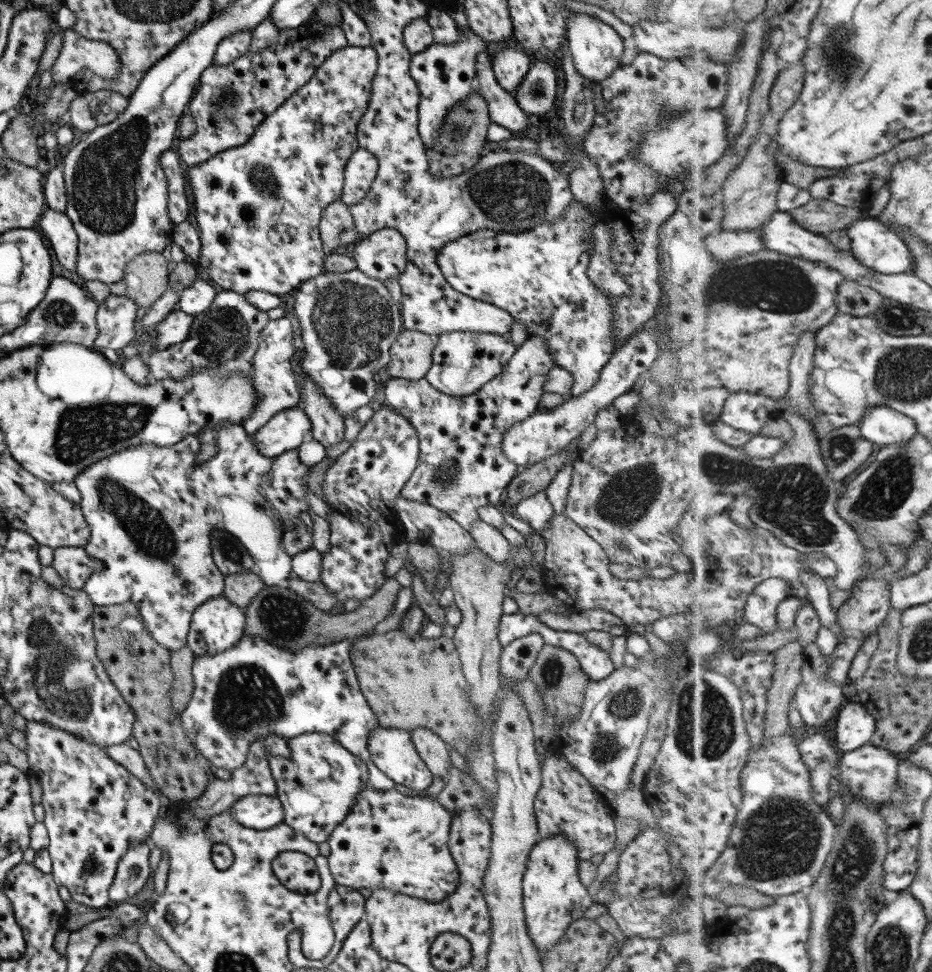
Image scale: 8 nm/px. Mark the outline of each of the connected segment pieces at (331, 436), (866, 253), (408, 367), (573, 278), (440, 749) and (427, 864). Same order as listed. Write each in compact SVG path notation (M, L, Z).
M305 374L300 384L300 408L310 420L309 438L315 439L324 448L341 442L344 424L333 403L318 391L311 377Z
M863 218L847 229L851 252L865 266L878 274L912 272L914 261L908 245L885 223L876 218Z
M403 328L397 335L397 338L395 338L395 341L389 346L388 354L390 361L386 364L386 373L390 377L404 378L407 381L424 378L432 363L431 354L433 354L435 342L435 335Z
M572 199L557 221L519 233L489 229L474 231L445 244L436 258L443 279L457 293L504 310L515 321L526 324L526 338L541 338L545 342L555 366L567 370L572 376L568 397L579 396L592 388L598 381L601 368L618 348L612 337L612 322L617 318L612 315L612 304L615 302L610 302L610 298L615 296L597 291L585 275L590 257L587 247L587 229L590 225L591 220L582 204Z
M415 728L410 734L411 742L425 768L431 775L441 777L446 782L447 770L451 766L448 757L449 746L431 730L425 730L425 728Z
M369 784L362 786L350 812L327 838L330 850L327 857L328 869L334 883L347 888L367 888L371 891L386 888L427 902L443 900L455 890L458 883L458 870L447 846L451 817L452 812L445 810L435 797L404 795L395 789L377 790Z

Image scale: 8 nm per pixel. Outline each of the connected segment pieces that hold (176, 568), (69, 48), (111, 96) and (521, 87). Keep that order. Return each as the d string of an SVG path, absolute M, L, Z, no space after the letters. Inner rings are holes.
M242 425L221 426L218 432L216 432L216 440L214 441L216 442L217 452L213 455L213 458L208 458L208 460L204 460L203 462L196 462L196 454L200 451L200 440L196 435L185 435L179 442L173 443L171 446L159 447L150 444L131 446L129 449L120 450L99 459L97 462L93 462L93 464L77 474L72 481L77 491L80 492L78 505L90 530L90 538L88 538L83 548L87 556L95 562L93 572L86 578L82 591L85 592L88 600L94 606L120 605L122 602L134 604L140 614L143 628L153 637L153 640L157 644L170 651L179 650L186 646L190 616L193 614L194 609L207 602L207 600L222 595L225 576L219 572L212 561L210 550L210 532L214 528L221 528L239 538L239 541L253 559L257 575L264 582L265 586L284 586L286 578L292 572L290 556L282 547L283 532L280 518L268 505L265 497L259 494L259 485L261 485L262 478L271 470L274 457L266 457L264 454L258 453L258 450L253 446L252 438L243 430Z
M71 28L63 29L61 48L50 68L51 84L68 82L83 68L93 79L107 79L119 67L117 53L106 42L83 38Z
M96 90L77 94L65 112L66 124L83 133L91 132L97 126L113 122L128 103L128 97L112 90Z
M531 61L529 70L525 73L524 79L518 84L518 87L511 92L511 96L517 103L517 106L526 114L543 116L549 110L553 110L553 101L555 100L556 82L553 68L545 62Z

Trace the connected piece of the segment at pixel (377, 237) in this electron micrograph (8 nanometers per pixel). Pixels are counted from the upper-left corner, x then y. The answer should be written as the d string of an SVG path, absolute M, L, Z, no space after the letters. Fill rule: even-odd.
M385 227L359 238L348 251L355 261L355 269L381 283L397 280L408 261L406 243L393 228Z

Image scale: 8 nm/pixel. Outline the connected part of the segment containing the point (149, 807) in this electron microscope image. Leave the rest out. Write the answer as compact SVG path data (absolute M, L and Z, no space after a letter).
M26 721L23 736L29 764L27 773L37 777L42 788L40 804L44 810L42 824L48 836L46 851L52 862L50 873L58 885L67 888L73 902L91 909L101 908L108 900L108 888L119 859L130 846L147 842L159 812L159 799L123 766L110 760L101 750L102 746L85 742L56 727L29 721Z

